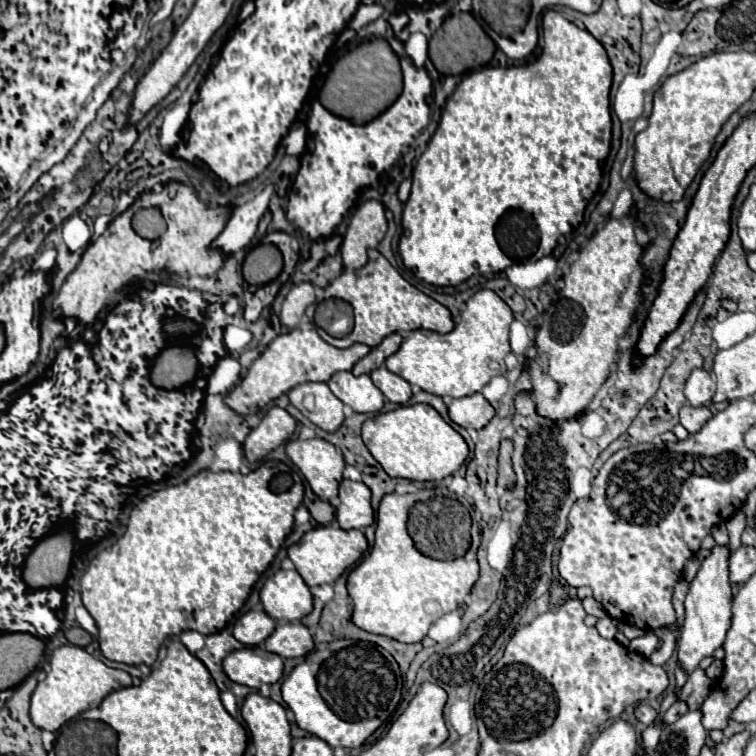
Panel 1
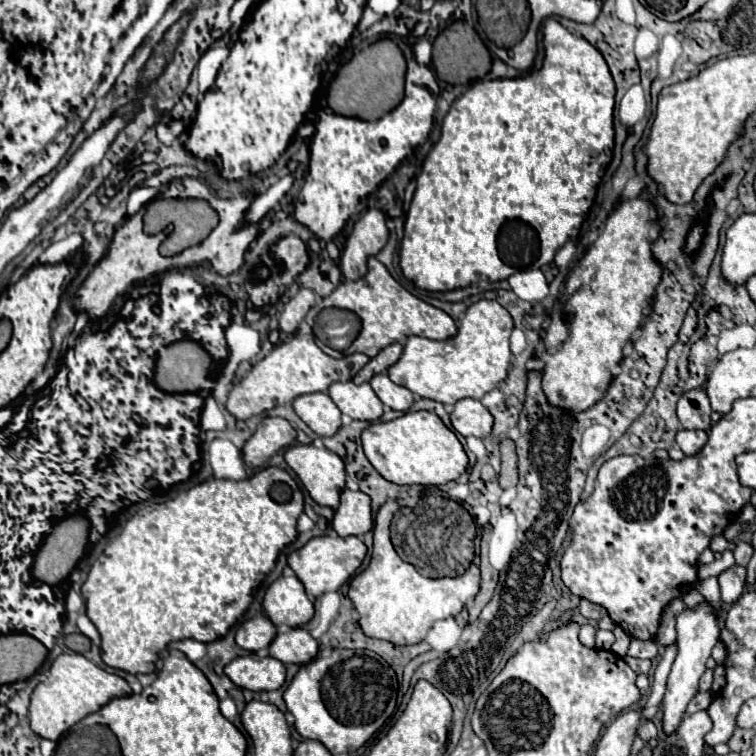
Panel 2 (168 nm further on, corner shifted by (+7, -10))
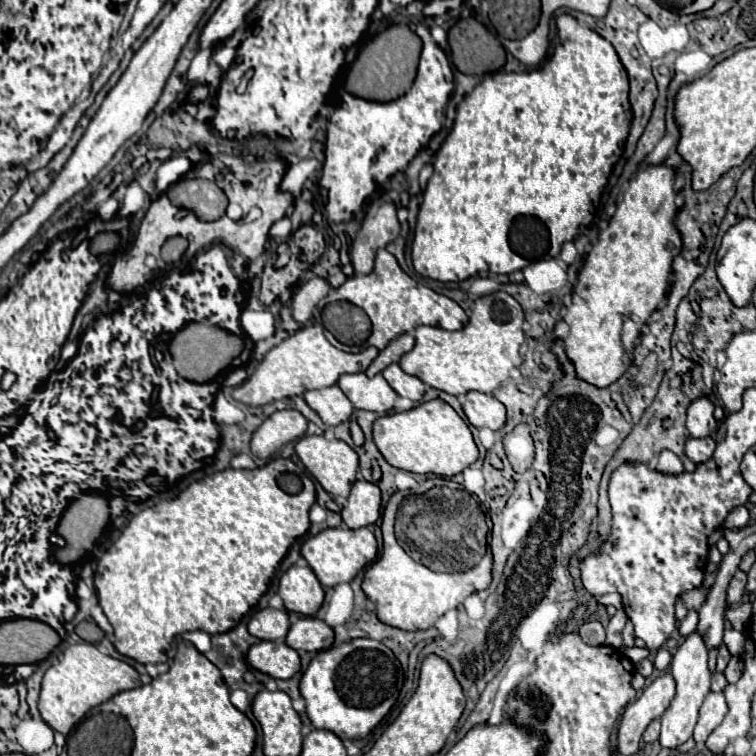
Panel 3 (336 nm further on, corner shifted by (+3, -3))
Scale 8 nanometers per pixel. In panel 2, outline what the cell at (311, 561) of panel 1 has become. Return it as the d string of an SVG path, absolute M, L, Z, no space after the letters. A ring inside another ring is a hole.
M331 529L322 536L311 538L303 548L291 552L287 556L287 562L289 562L291 570L297 574L297 578L303 582L305 592L311 598L317 598L317 596L321 596L325 592L339 590L355 574L355 570L363 564L365 556L367 556L367 548L357 536L341 538Z

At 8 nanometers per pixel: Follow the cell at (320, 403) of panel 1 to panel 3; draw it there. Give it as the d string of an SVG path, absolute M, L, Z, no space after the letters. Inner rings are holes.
M337 385L307 391L303 397L307 405L319 413L325 425L339 425L347 421L353 413L353 403L345 397L345 393Z

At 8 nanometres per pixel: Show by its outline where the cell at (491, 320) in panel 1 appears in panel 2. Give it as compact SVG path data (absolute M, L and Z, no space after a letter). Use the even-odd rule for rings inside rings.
M479 300L467 308L465 316L461 318L461 326L453 338L437 342L437 340L429 340L421 336L409 336L401 358L387 370L387 376L395 384L409 388L413 394L441 402L441 404L455 404L457 400L463 400L463 398L479 400L489 390L497 388L507 376L507 370L511 364L511 352L509 352L511 328L513 328L511 316L503 306L499 306L495 300Z

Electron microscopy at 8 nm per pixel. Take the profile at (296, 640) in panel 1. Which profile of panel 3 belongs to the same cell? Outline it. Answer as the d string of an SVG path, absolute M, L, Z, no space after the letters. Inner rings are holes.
M299 617L285 637L285 643L297 651L323 651L329 649L333 641L333 629L317 617Z

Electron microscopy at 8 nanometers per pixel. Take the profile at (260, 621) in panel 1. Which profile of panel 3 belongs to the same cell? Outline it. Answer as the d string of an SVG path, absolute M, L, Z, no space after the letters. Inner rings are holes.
M261 609L249 621L249 633L263 641L285 639L289 631L289 615L285 609Z

